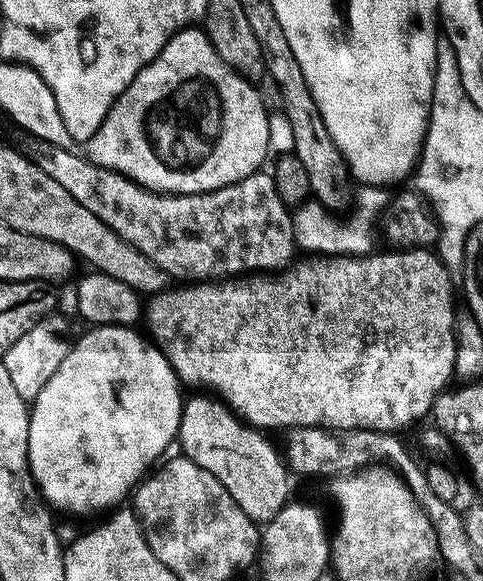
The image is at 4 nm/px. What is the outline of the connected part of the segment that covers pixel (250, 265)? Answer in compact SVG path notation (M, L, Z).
M34 138L27 141L29 142L27 148L25 147L25 155L32 164L36 164L38 168L45 170L45 174L49 174L49 178L53 178L53 182L57 182L57 186L65 186L65 190L69 190L69 194L73 194L73 198L77 198L77 202L81 202L81 206L85 206L85 210L89 210L89 214L97 214L97 218L101 218L101 222L105 222L105 226L109 226L125 242L137 246L137 250L141 250L141 254L145 254L145 258L149 258L157 266L161 266L161 270L165 270L168 277L175 279L176 276L179 279L176 281L215 282L223 277L235 278L240 274L267 274L272 270L282 270L288 267L296 259L297 245L293 234L293 226L291 225L292 213L289 211L288 205L284 204L283 199L277 194L275 177L270 171L260 170L254 172L251 176L239 180L236 184L226 184L225 187L218 188L212 192L194 192L188 196L160 194L152 192L151 189L143 187L142 184L136 184L135 181L123 176L120 172L114 172L108 168L98 168L92 160L69 154L67 150L61 150L61 146L54 145L53 142Z

